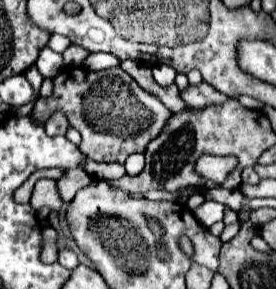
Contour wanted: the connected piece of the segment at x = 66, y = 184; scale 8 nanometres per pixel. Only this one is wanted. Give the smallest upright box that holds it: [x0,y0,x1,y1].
[56,168,92,204]

